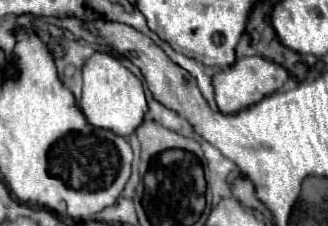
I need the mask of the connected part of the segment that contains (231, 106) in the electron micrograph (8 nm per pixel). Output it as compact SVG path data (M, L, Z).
M239 57L231 67L217 71L211 77L213 83L213 91L215 91L215 103L219 107L221 113L237 113L241 109L247 109L249 105L255 105L257 101L261 101L263 97L275 93L277 89L283 87L283 83L287 81L287 71L263 57Z

